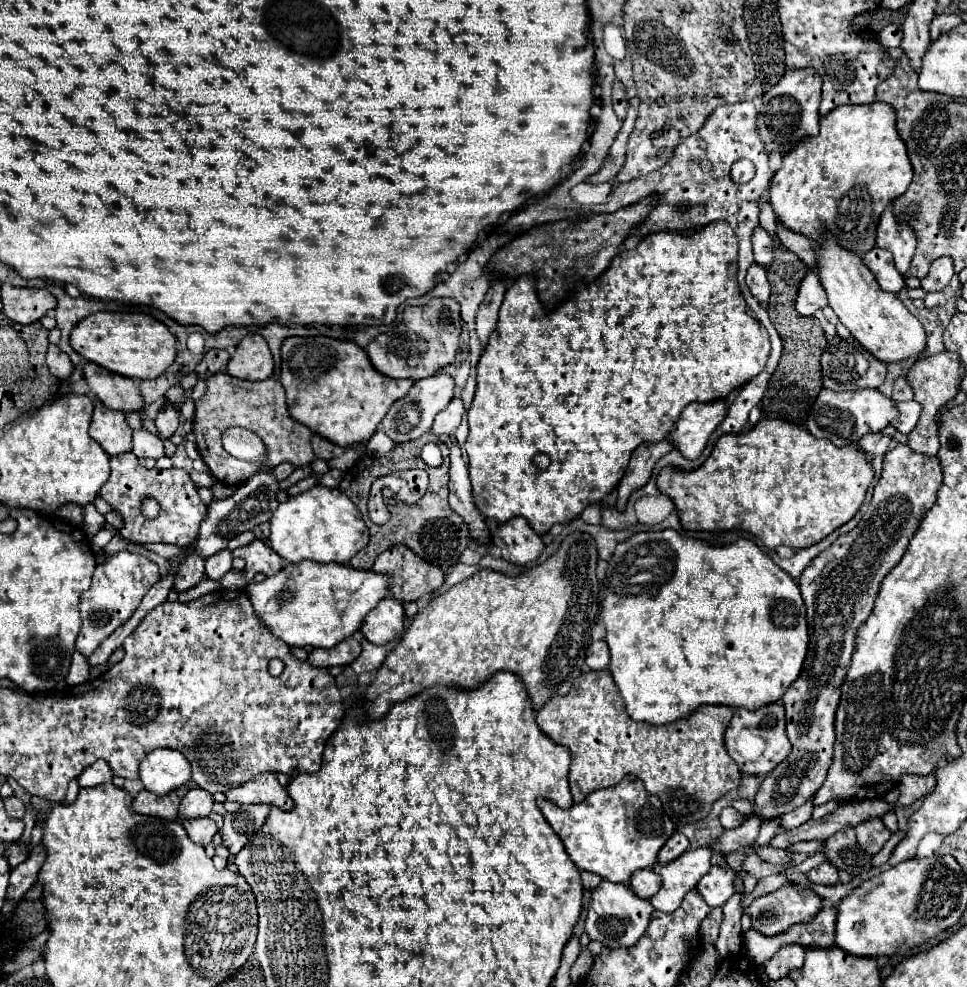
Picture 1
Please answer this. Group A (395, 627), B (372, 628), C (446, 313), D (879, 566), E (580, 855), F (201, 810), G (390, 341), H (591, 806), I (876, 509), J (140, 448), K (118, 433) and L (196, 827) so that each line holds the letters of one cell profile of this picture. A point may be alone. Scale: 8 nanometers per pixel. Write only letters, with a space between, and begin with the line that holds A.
A B
C G
D I
E H
F
J
K
L

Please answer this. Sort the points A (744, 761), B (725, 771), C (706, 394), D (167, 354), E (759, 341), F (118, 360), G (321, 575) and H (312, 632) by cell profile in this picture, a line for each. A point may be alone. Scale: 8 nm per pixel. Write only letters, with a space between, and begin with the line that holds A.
A
B
C E
D F
G H

